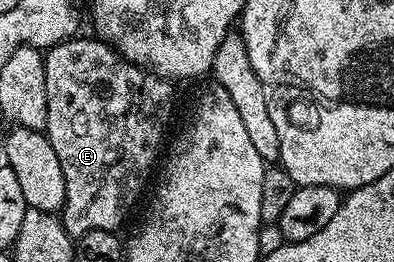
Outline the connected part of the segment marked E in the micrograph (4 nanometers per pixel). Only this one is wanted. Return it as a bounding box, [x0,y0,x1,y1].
[43,40,175,239]

